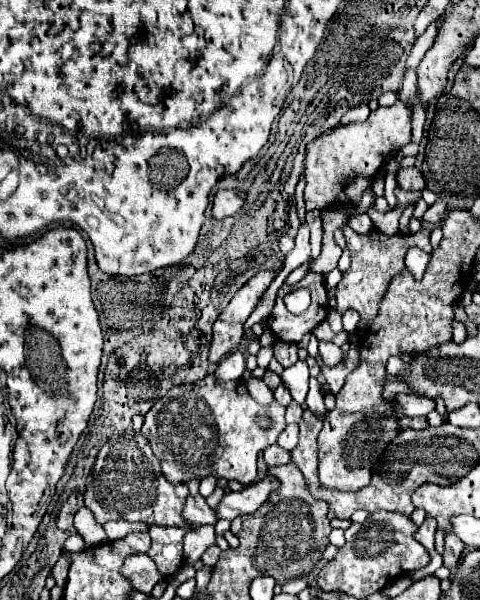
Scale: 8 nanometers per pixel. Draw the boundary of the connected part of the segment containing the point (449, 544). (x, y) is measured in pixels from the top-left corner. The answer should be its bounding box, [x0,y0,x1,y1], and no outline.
[442,534,464,570]

